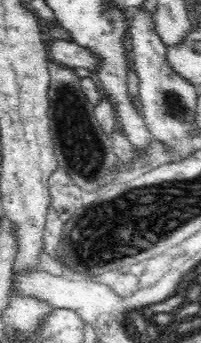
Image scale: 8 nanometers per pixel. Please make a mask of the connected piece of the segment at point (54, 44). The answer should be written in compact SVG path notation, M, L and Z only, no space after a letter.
M53 40L46 42L49 56L73 68L86 68L90 72L96 70L96 57L89 53L88 48L81 48L73 42Z

